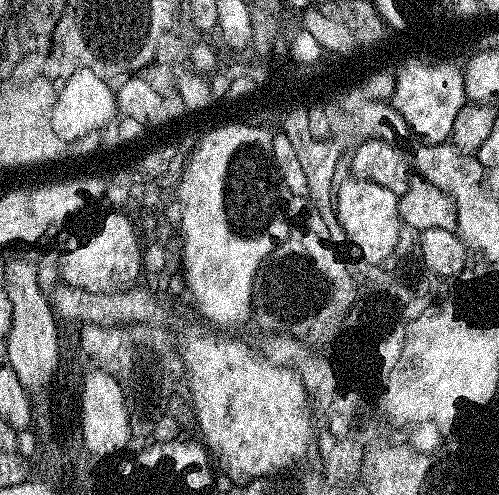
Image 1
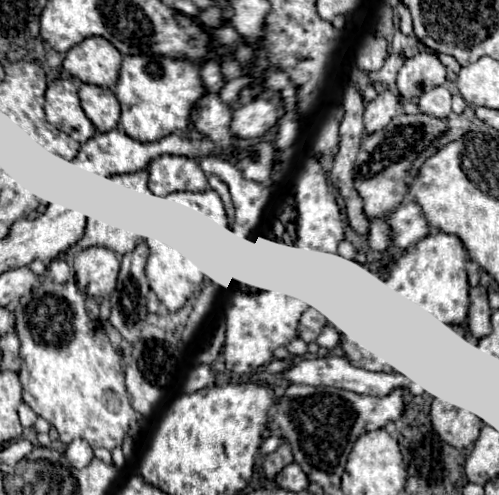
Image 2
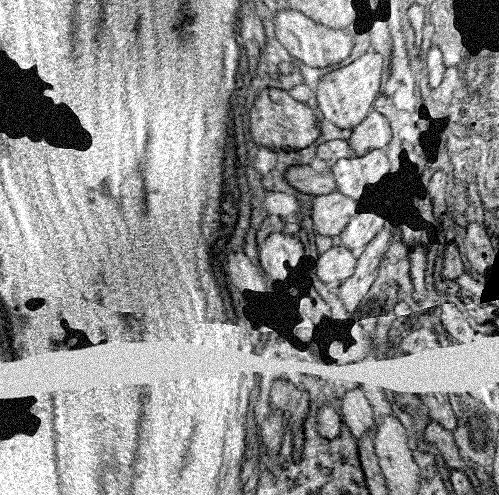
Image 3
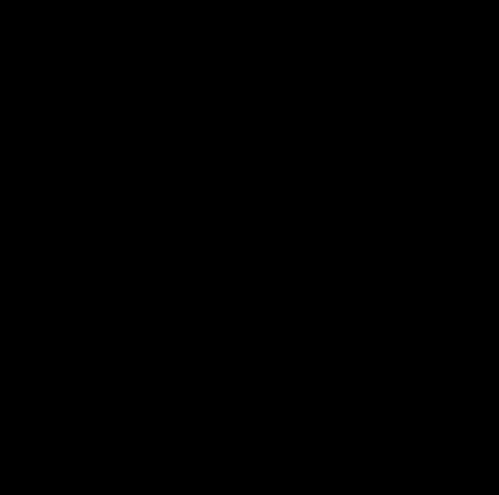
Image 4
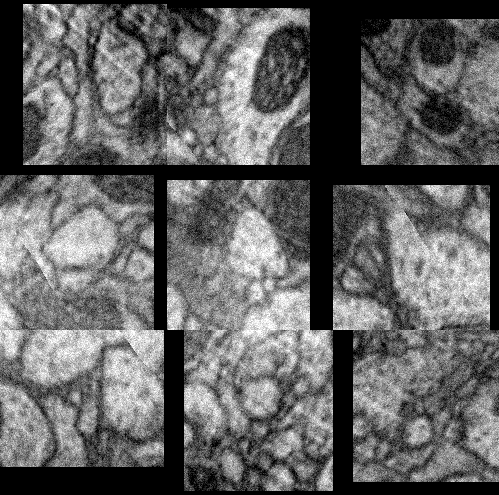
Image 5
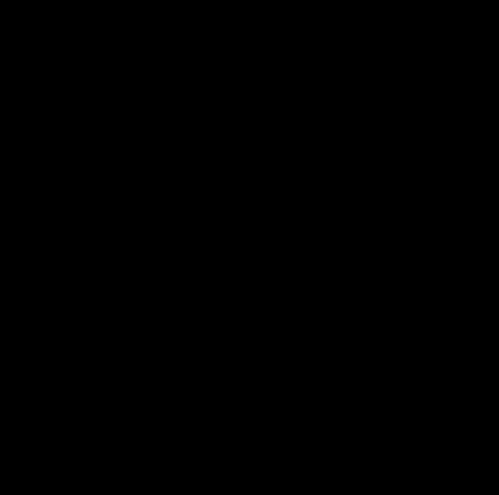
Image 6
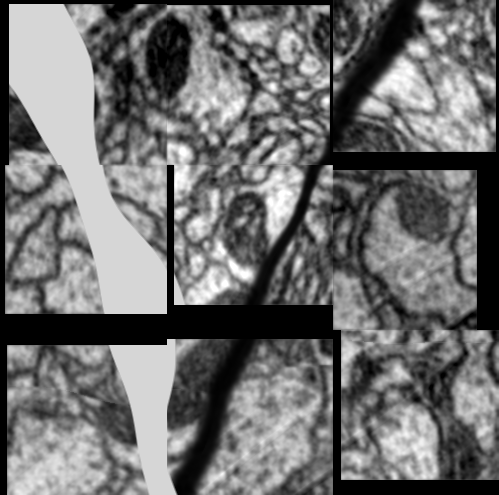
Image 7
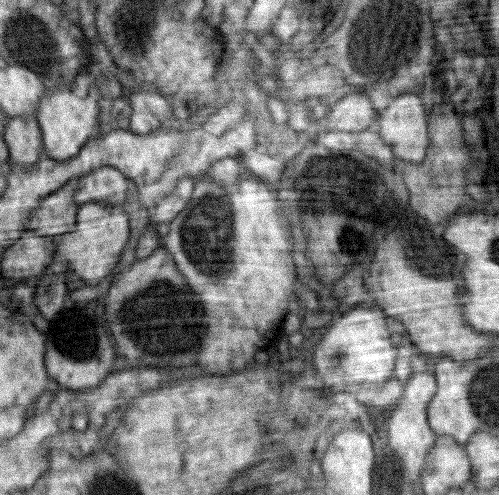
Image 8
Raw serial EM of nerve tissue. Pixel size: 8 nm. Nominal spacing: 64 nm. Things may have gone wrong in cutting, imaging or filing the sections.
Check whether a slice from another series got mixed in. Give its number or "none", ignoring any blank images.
3

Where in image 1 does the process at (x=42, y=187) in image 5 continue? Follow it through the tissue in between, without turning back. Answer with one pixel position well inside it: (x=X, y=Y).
(x=25, y=70)

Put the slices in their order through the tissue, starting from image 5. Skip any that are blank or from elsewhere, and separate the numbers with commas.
5, 2, 1, 8, 7

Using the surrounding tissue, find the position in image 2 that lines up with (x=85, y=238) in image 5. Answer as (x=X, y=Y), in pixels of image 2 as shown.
(x=488, y=86)

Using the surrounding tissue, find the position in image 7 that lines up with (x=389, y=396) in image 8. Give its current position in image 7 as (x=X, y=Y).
(x=442, y=353)

